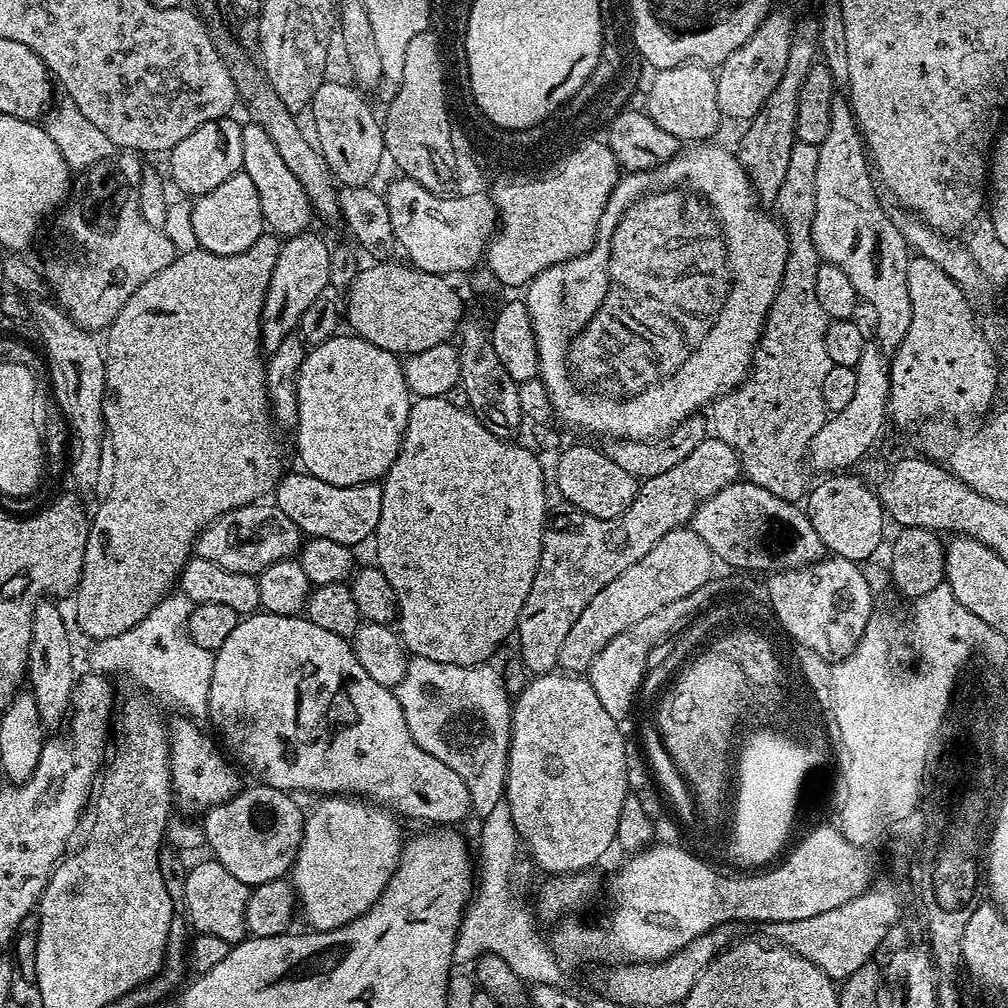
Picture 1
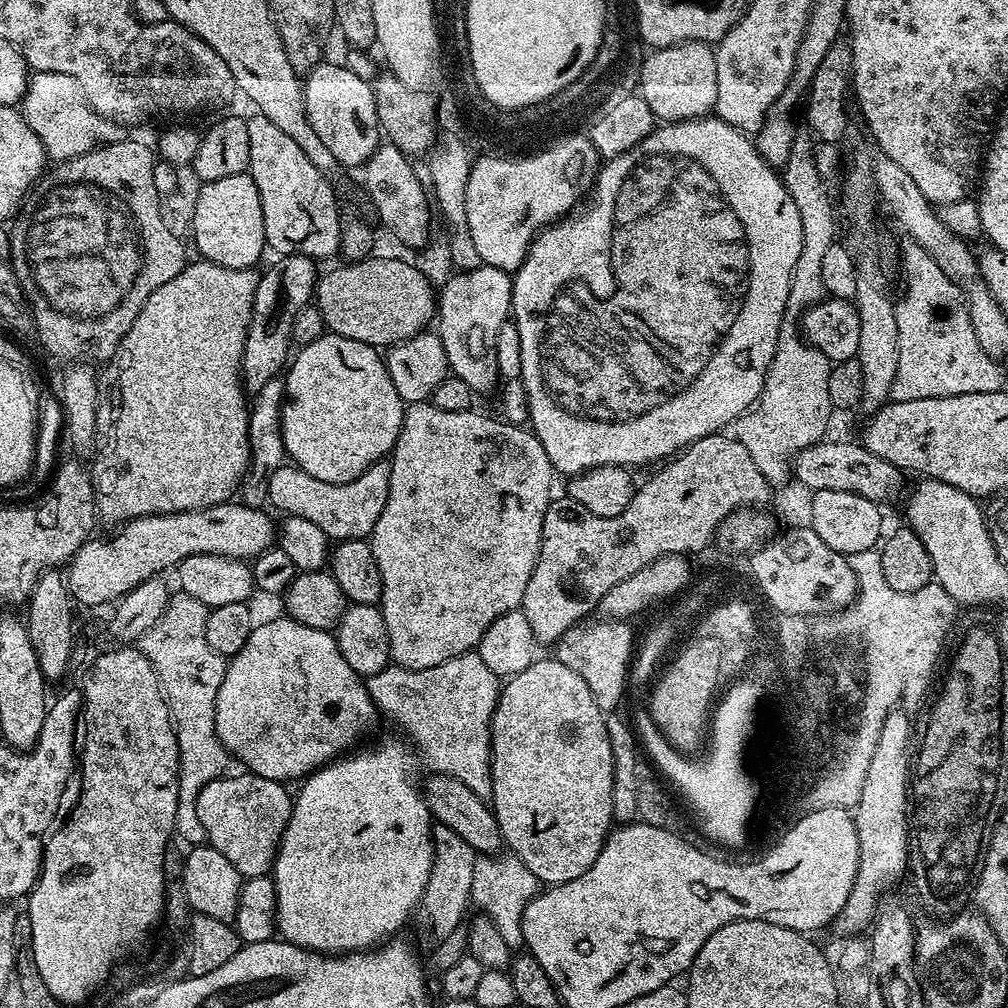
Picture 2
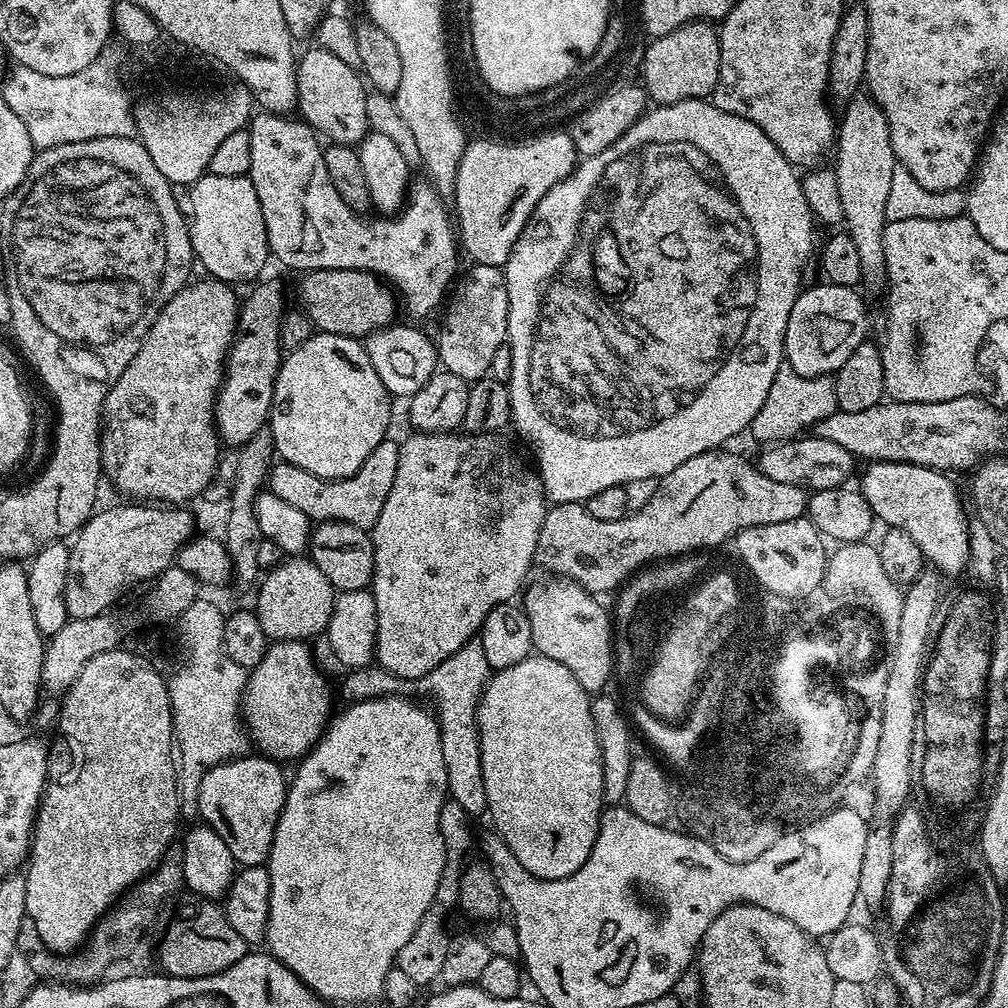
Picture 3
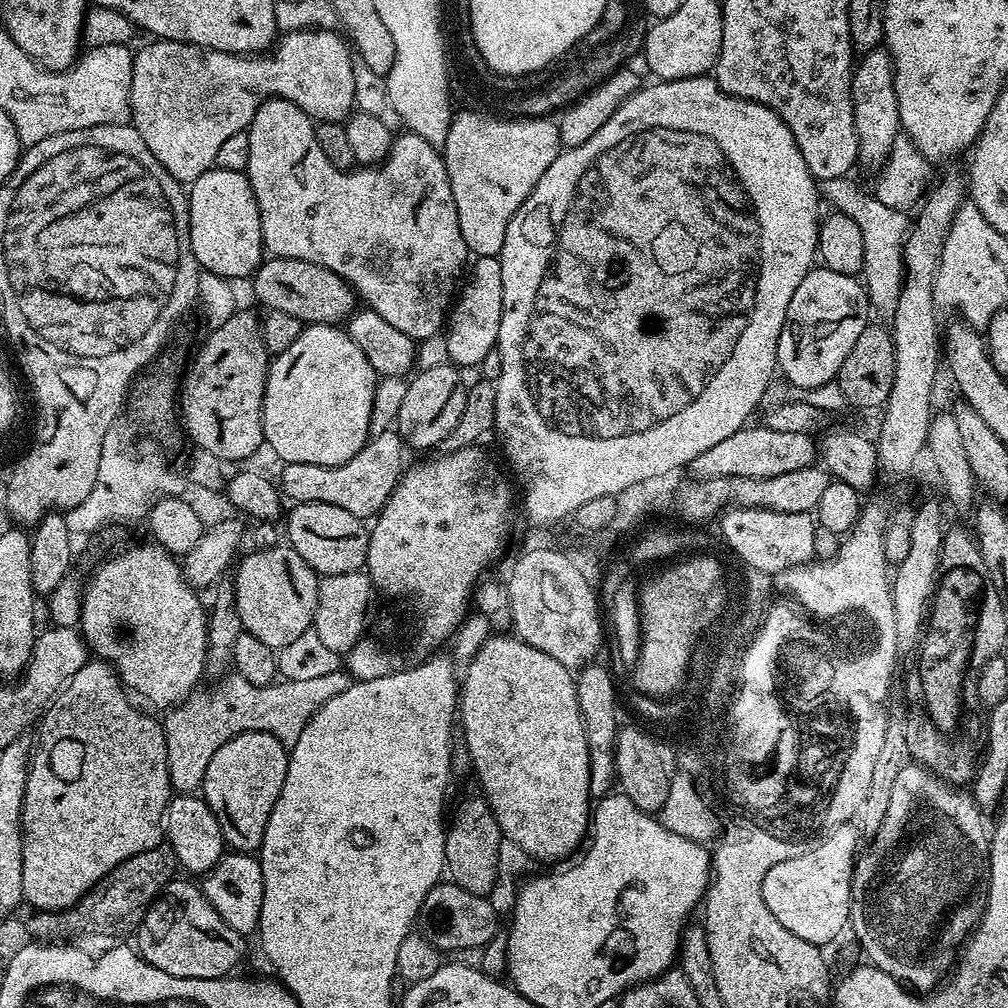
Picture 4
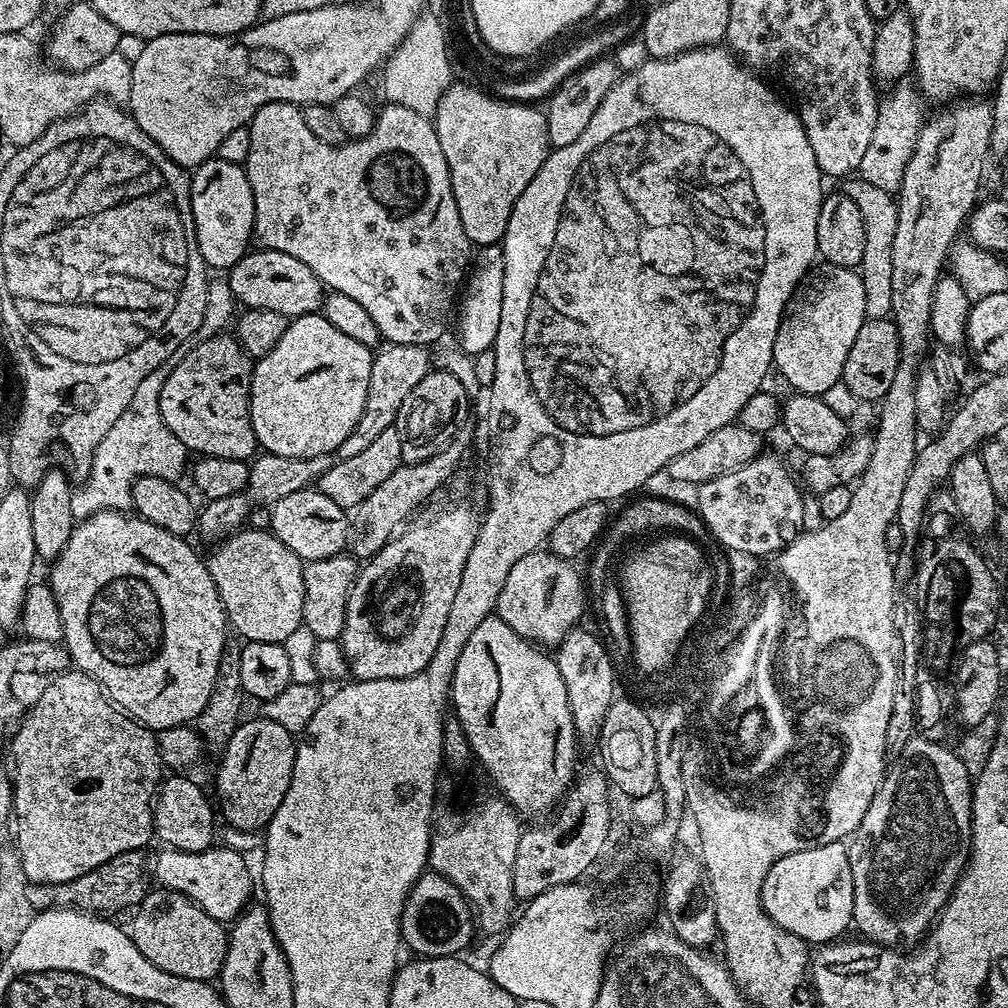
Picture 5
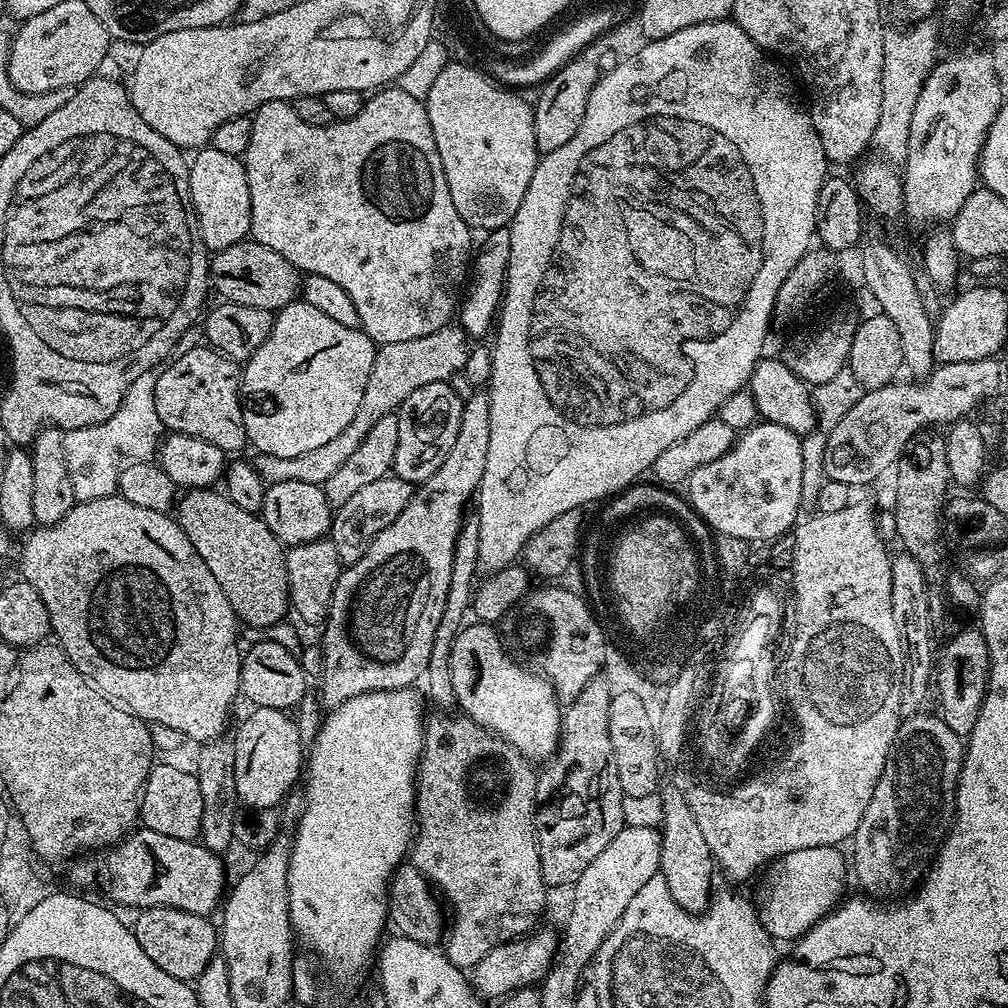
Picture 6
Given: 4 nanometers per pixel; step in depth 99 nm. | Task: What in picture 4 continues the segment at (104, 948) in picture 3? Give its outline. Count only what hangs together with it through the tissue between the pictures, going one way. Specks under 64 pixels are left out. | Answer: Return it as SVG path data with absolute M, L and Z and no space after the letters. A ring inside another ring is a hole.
M167 842L143 851L134 858L128 858L90 889L74 907L61 911L63 916L72 916L72 912L80 912L80 916L84 916L84 924L76 924L76 928L72 928L72 936L69 932L64 934L71 939L81 934L99 933L102 936L120 936L127 931L128 934L135 933L144 917L145 910L153 903L165 885L175 877L177 870L176 855Z

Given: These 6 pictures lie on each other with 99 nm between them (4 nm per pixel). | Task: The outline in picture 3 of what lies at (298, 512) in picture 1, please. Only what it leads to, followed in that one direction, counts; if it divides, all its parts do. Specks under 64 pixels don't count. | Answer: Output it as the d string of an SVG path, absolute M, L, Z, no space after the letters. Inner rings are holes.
M385 438L362 462L362 466L353 476L341 480L327 480L310 474L310 470L302 470L302 466L273 463L268 470L267 491L278 494L278 498L290 502L306 514L313 522L341 520L365 530L371 530L378 522L378 514L382 514L382 506L386 506L386 494L390 494L390 486L394 486L394 473L398 471L399 443L392 438Z

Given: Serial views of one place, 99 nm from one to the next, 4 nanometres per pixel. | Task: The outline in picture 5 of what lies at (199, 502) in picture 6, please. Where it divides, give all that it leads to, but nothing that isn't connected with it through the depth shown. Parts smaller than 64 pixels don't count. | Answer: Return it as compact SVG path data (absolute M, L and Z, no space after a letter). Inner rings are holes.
M245 526L225 536L206 563L231 631L248 642L284 644L304 622L304 565L270 530Z

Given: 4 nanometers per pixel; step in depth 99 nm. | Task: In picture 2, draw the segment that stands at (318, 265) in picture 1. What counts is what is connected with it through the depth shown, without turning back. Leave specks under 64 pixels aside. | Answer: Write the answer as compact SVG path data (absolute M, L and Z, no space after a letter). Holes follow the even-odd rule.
M280 256L268 269L263 269L254 294L252 317L246 334L242 366L240 367L242 383L249 393L255 394L258 390L262 390L262 386L266 386L266 382L277 379L285 371L290 360L288 348L293 347L292 327L294 326L294 318L298 315L298 310L302 310L302 306L306 306L313 299L318 279L316 268L318 268L317 261L313 260L311 256Z

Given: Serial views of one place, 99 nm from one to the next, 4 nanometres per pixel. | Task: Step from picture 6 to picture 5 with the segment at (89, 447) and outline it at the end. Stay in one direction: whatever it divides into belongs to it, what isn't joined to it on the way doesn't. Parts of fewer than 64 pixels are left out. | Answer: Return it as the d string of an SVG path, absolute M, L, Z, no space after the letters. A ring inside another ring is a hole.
M157 370L142 382L138 382L138 390L134 390L134 398L130 398L130 406L122 410L122 418L110 426L110 431L92 452L92 468L87 480L83 481L74 492L74 511L77 521L93 516L99 512L123 512L132 508L132 487L138 478L153 476L179 481L180 475L190 468L188 448L162 422L160 395L164 385L165 373Z

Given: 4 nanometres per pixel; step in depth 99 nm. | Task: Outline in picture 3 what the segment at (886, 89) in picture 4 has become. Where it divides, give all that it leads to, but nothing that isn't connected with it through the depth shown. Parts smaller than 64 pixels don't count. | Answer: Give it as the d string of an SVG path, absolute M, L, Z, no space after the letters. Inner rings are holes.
M857 94L853 96L852 101L849 104L843 105L842 112L844 117L841 115L838 120L838 131L836 134L836 142L834 145L834 157L836 156L836 162L834 162L835 175L837 180L838 198L841 200L841 214L843 216L842 224L846 229L848 236L854 242L854 250L858 250L858 262L860 263L860 278L863 287L876 288L885 283L886 279L886 254L884 253L884 238L883 228L886 223L884 214L886 212L886 198L890 194L890 178L894 178L894 170L898 166L898 161L894 150L890 146L890 126L886 126L886 114L882 114L882 110L876 104L876 101L867 94Z

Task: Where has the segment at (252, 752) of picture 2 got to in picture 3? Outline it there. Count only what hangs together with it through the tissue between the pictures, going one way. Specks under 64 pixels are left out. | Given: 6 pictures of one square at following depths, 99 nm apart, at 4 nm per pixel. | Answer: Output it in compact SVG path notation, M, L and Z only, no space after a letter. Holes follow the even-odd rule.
M278 639L269 643L264 656L247 673L238 700L242 724L255 751L277 762L299 761L320 739L333 715L332 692L320 673L309 645L303 640Z

